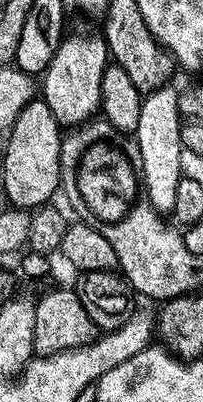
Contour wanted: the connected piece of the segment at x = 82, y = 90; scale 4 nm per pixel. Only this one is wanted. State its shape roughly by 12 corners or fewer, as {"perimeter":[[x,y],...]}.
{"perimeter":[[103,34],[61,39],[42,98],[61,128],[100,111]]}

